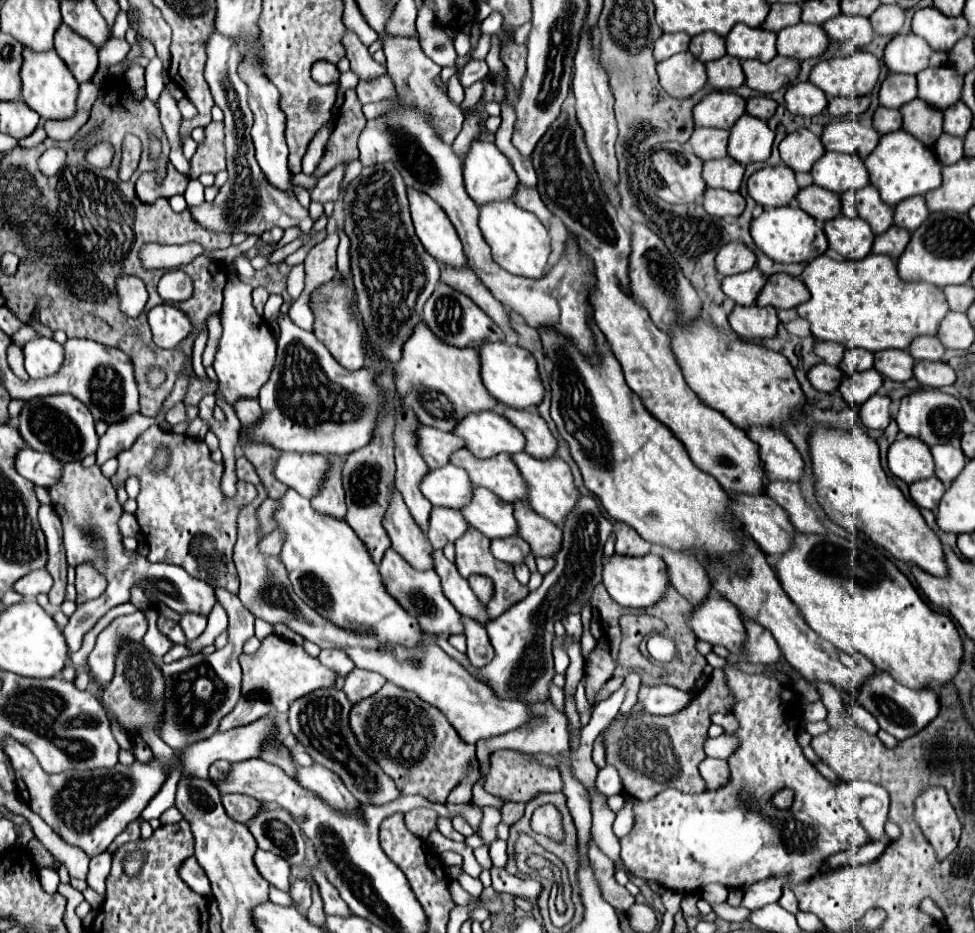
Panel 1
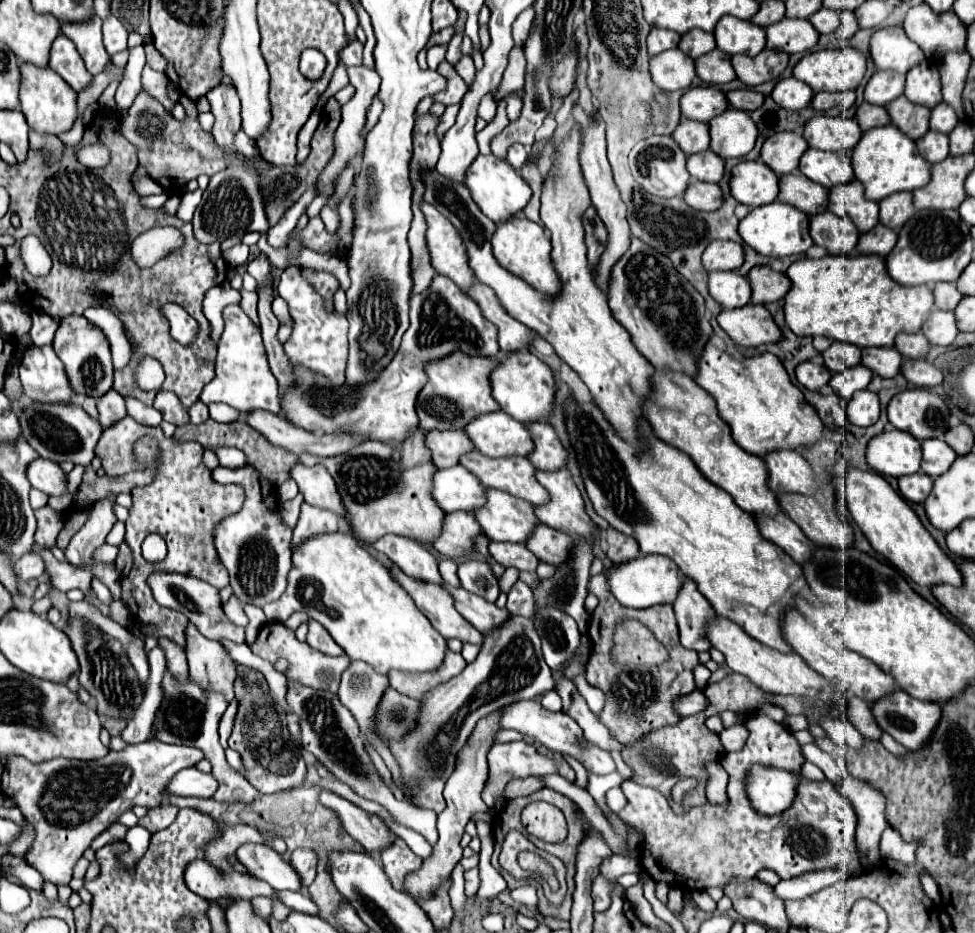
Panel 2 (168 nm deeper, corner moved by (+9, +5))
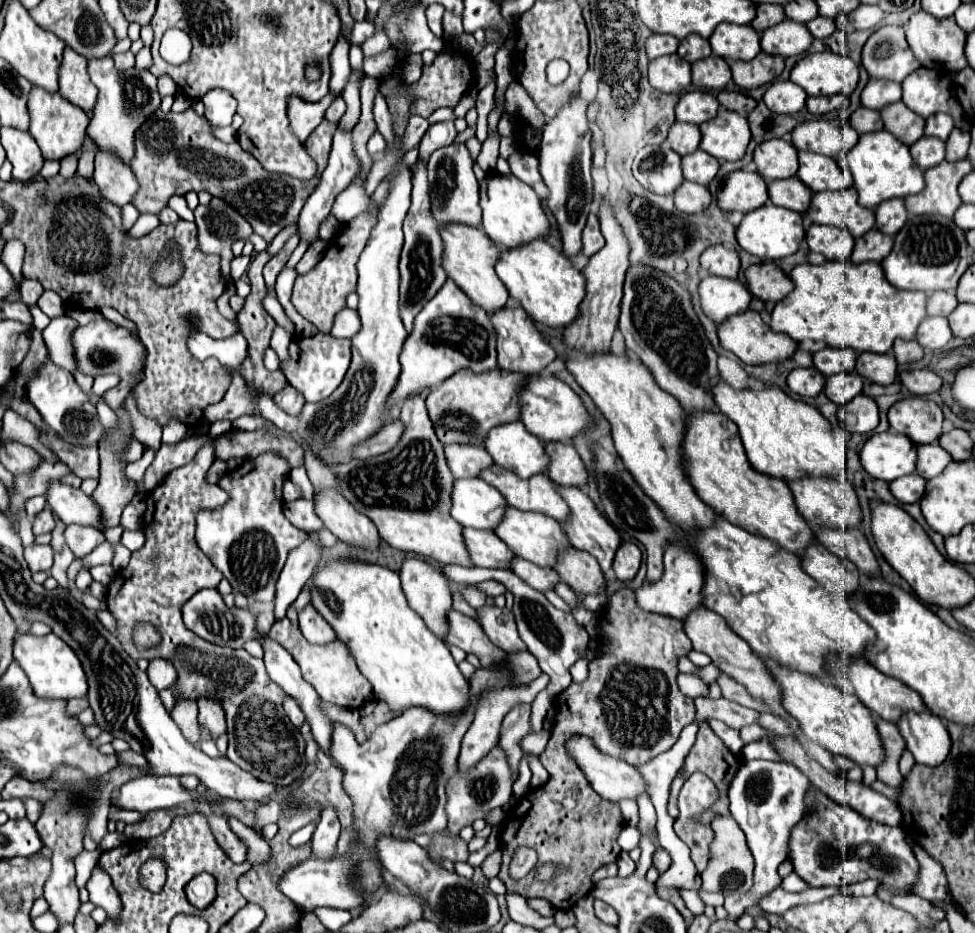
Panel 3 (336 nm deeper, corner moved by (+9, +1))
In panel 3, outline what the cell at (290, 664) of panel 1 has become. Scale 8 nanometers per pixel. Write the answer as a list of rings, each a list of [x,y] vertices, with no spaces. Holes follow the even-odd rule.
[[[287,616],[271,626],[267,638],[279,642],[293,656],[293,660],[301,666],[303,678],[317,690],[323,702],[331,702],[345,708],[359,708],[365,702],[365,678],[359,672],[349,650],[339,640],[325,646],[313,646],[303,638],[301,630],[289,622]]]

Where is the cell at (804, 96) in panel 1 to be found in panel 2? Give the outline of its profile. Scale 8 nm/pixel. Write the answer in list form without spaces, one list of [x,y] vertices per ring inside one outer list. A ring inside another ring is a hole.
[[[785,78],[775,84],[771,98],[785,110],[801,110],[809,106],[813,90],[797,78]]]

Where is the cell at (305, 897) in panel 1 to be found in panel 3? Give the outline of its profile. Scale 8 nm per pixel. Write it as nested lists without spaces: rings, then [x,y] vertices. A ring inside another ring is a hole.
[[[329,806],[321,812],[321,820],[317,822],[317,828],[311,838],[313,856],[319,860],[327,860],[335,854],[335,846],[339,840],[339,820],[335,816],[335,810]]]

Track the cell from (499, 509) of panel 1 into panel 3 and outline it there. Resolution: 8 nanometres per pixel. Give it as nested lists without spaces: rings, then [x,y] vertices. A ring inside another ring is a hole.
[[[507,506],[507,512],[503,514],[499,526],[495,528],[495,534],[511,548],[511,552],[515,556],[521,556],[533,564],[539,564],[539,566],[553,566],[555,562],[555,556],[557,556],[557,550],[559,546],[565,548],[569,546],[563,530],[561,530],[561,524],[555,520],[555,518],[549,518],[545,514],[539,514],[539,512],[525,512],[525,510],[517,510],[513,506]]]

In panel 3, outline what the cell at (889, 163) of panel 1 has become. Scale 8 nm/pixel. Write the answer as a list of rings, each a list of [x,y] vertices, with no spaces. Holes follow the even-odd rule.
[[[887,130],[861,134],[857,146],[847,152],[847,162],[855,178],[855,190],[859,194],[859,204],[865,208],[877,208],[883,200],[919,194],[925,186],[923,170],[911,158],[909,146],[899,142]]]

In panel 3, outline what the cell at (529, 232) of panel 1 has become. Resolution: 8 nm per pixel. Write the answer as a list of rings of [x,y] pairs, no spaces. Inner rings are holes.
[[[533,240],[501,252],[495,272],[509,290],[509,296],[539,324],[549,328],[565,328],[579,314],[579,304],[585,296],[585,276],[545,240]]]

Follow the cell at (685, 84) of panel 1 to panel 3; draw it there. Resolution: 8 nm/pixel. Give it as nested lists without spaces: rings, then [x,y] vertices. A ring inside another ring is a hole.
[[[679,54],[649,62],[649,82],[659,92],[681,94],[691,84],[691,64]]]

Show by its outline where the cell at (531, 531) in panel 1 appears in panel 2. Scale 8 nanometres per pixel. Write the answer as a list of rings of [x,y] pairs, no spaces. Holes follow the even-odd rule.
[[[537,524],[531,532],[531,538],[527,540],[527,548],[541,560],[553,566],[561,566],[571,556],[575,542],[571,536],[553,530],[545,524]]]

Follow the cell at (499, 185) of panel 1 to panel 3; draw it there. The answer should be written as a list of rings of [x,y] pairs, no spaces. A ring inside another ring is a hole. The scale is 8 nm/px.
[[[489,174],[485,178],[485,192],[479,192],[479,196],[483,208],[483,230],[493,242],[501,242],[503,246],[511,248],[531,242],[535,238],[543,238],[549,232],[549,222],[541,208],[539,196],[529,184],[521,182],[513,174]]]

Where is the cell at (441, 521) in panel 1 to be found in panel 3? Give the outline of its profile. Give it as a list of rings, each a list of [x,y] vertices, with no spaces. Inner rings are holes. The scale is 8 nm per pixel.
[[[463,530],[469,558],[475,566],[485,568],[509,568],[515,556],[491,530]]]

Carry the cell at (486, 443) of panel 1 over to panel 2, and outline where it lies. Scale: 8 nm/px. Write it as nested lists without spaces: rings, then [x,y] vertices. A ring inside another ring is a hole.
[[[503,410],[477,416],[465,432],[475,448],[491,458],[529,456],[535,448],[527,426],[513,420]]]

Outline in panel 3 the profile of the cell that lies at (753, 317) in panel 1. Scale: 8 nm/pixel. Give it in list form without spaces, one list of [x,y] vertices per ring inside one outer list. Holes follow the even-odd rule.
[[[747,310],[743,314],[733,314],[727,322],[719,324],[719,340],[725,350],[731,350],[735,356],[739,356],[745,364],[767,364],[767,362],[779,362],[789,358],[797,350],[797,342],[791,340],[787,334],[773,332],[769,324],[763,322],[761,314],[755,310]]]

